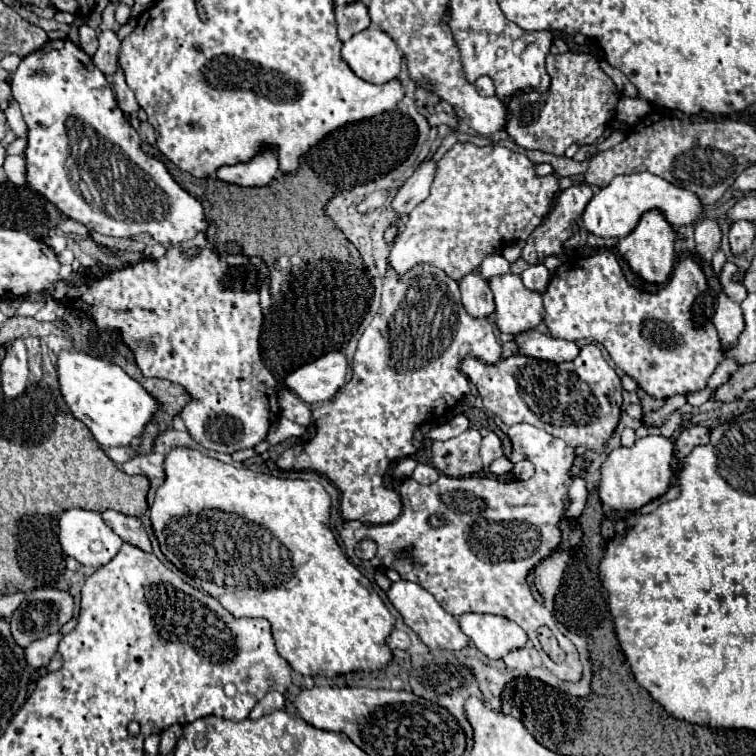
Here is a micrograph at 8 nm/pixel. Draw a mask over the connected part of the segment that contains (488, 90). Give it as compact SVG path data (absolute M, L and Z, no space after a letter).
M489 76L477 78L475 86L477 86L477 90L479 90L481 96L495 96L495 86L493 86L493 80Z

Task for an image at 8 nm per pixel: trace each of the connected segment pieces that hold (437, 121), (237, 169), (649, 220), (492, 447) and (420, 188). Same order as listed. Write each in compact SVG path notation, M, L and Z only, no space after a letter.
M445 112L433 114L427 121L430 126L439 126L442 124L449 124L451 128L455 128L455 126L457 126L457 120Z
M263 150L249 162L221 166L217 170L217 178L237 186L267 186L275 178L277 170L277 154L273 150Z
M651 210L643 214L639 226L629 236L619 240L617 250L639 278L649 284L663 284L669 280L675 266L675 232L671 224L661 216L661 212Z
M489 432L483 442L481 442L481 460L483 460L483 468L487 468L493 460L497 460L499 456L503 456L503 448L501 448L501 440L495 432Z
M423 162L413 176L399 188L399 192L395 194L391 208L397 216L405 216L409 214L419 202L423 202L429 196L429 188L433 182L433 170L435 170L435 162Z

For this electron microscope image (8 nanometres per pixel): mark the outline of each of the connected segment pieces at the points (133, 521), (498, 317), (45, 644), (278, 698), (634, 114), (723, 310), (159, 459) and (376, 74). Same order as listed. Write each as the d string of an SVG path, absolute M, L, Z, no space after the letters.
M105 510L101 516L107 522L107 526L113 532L117 532L125 542L133 542L133 546L137 546L145 552L151 552L151 540L149 540L139 518L125 516L125 514L115 512L115 510Z
M503 274L489 280L495 294L495 324L505 334L519 334L541 324L545 308L541 292L523 286L519 274Z
M49 634L47 638L43 640L37 640L33 642L31 646L25 648L25 658L27 658L27 664L29 664L29 670L39 670L39 668L45 668L51 660L51 656L57 652L57 644L61 640L61 634Z
M269 692L261 702L261 716L275 710L283 710L283 706L287 706L287 698L281 692Z
M621 98L617 104L617 114L621 114L621 120L629 126L635 126L651 112L651 104L641 98Z
M719 294L717 310L715 310L715 316L713 316L713 326L719 332L721 350L729 352L731 348L735 348L737 346L737 338L745 328L741 306L737 302L729 300L725 294Z
M151 452L151 454L143 454L143 456L135 456L129 462L123 464L123 470L127 474L143 474L147 478L165 478L165 470L163 470L163 454Z
M365 28L357 32L343 44L341 56L359 78L371 84L395 80L403 64L401 50L379 28Z

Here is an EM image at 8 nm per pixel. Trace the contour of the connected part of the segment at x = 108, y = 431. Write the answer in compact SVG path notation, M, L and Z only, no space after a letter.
M63 350L59 354L57 372L61 394L73 416L91 430L91 434L103 448L129 446L133 438L141 438L145 426L151 422L159 408L157 400L139 382L127 376L117 364L93 358L85 352Z

